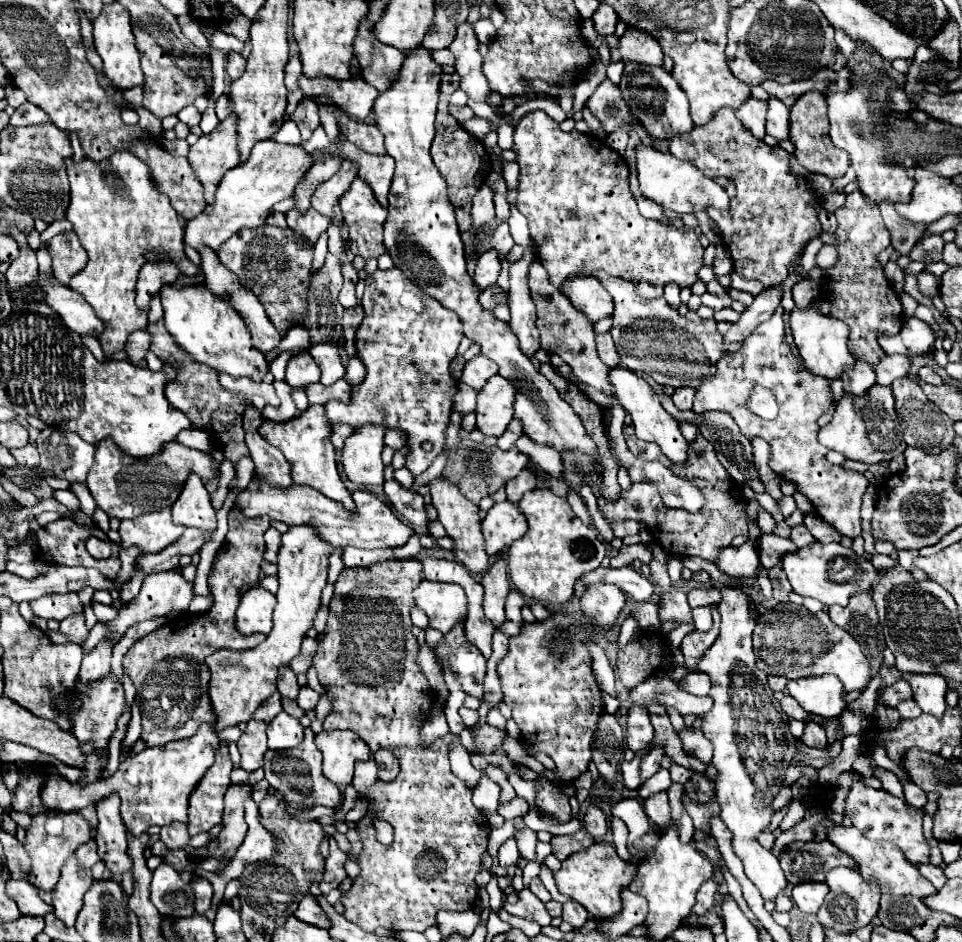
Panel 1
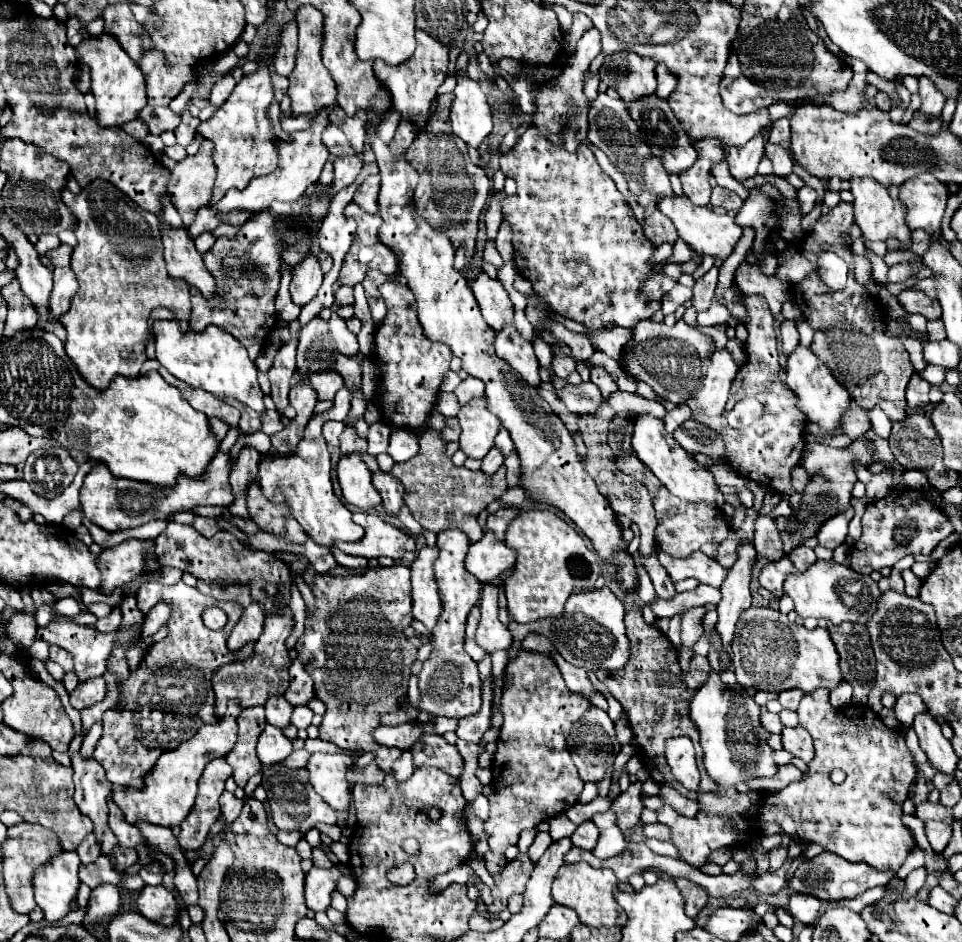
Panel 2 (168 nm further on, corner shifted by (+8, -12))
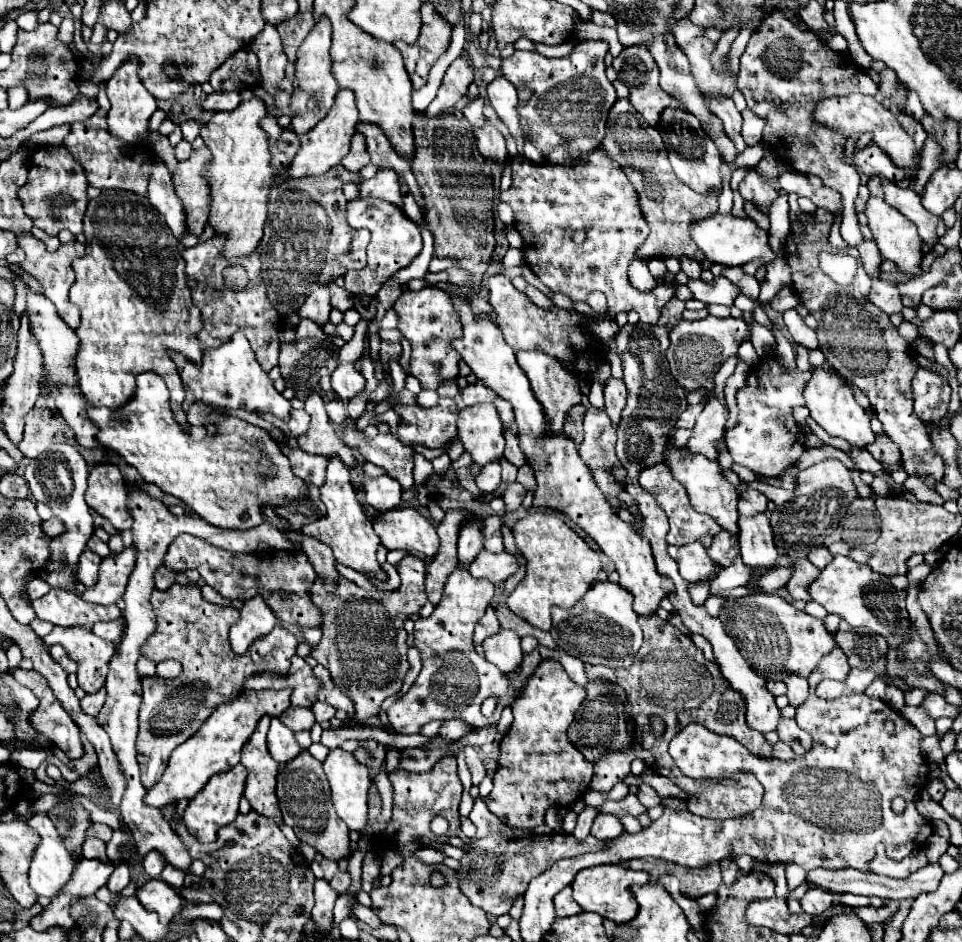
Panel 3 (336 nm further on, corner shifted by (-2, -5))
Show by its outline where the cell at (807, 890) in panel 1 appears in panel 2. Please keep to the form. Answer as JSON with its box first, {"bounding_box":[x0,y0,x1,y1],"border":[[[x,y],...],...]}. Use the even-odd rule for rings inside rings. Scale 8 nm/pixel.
{"bounding_box":[787,894,821,926],"border":[[[793,894],[789,898],[789,906],[787,906],[789,914],[805,926],[817,918],[819,908],[821,908],[821,900],[817,900],[815,896],[801,896],[801,894]]]}

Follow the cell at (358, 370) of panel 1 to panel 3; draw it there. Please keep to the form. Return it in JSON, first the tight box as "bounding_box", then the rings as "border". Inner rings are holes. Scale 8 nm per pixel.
{"bounding_box":[303,457,387,581],"border":[[[333,457],[327,465],[327,481],[321,487],[321,501],[327,507],[325,517],[319,517],[315,523],[303,525],[303,533],[309,537],[319,539],[321,543],[329,545],[337,563],[355,569],[357,573],[365,575],[365,577],[375,577],[377,581],[387,581],[385,571],[381,569],[381,565],[375,559],[377,547],[379,547],[379,537],[373,531],[373,523],[367,521],[367,515],[363,513],[357,495],[353,491],[353,485],[349,481],[349,469],[343,465],[343,461],[339,457]]]}

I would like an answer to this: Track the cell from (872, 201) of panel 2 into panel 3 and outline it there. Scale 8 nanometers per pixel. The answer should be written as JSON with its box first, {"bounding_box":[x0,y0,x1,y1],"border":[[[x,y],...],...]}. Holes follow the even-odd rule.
{"bounding_box":[867,177,923,277],"border":[[[871,177],[867,183],[871,195],[867,199],[867,225],[873,233],[873,239],[881,251],[881,255],[889,261],[893,261],[897,265],[897,269],[909,277],[917,277],[921,275],[921,261],[923,261],[923,241],[915,229],[915,225],[911,225],[911,221],[907,221],[897,209],[891,209],[891,205],[887,205],[883,201],[883,189],[879,185],[879,177]]]}

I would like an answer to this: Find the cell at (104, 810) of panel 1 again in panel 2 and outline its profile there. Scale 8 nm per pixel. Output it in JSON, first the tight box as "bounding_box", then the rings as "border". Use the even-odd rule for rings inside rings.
{"bounding_box":[71,752,111,842],"border":[[[75,752],[71,758],[71,766],[75,770],[73,782],[75,782],[75,804],[79,806],[81,814],[91,818],[95,830],[97,842],[101,842],[107,826],[109,806],[107,798],[111,794],[111,782],[105,778],[105,768],[91,756],[83,758],[81,752]]]}

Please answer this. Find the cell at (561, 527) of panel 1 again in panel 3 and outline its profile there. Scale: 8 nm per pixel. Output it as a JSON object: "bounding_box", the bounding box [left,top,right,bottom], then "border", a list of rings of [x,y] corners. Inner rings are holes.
{"bounding_box":[507,511,601,631],"border":[[[535,511],[513,527],[515,545],[527,561],[527,575],[507,597],[507,607],[541,631],[551,629],[551,607],[571,609],[591,587],[601,571],[601,557],[557,513]]]}

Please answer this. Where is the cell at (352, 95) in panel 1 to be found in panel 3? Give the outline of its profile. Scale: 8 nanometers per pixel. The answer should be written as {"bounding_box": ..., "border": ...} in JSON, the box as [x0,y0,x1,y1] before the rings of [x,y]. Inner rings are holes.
{"bounding_box":[357,125,423,211],"border":[[[357,125],[357,131],[365,135],[367,139],[367,151],[371,155],[371,165],[375,165],[377,169],[391,169],[395,171],[407,185],[411,195],[415,197],[419,209],[423,211],[423,193],[415,181],[415,175],[411,173],[411,163],[405,157],[399,157],[393,149],[391,143],[387,141],[387,137],[383,137],[383,133],[379,133],[379,129],[373,129],[373,125]]]}

